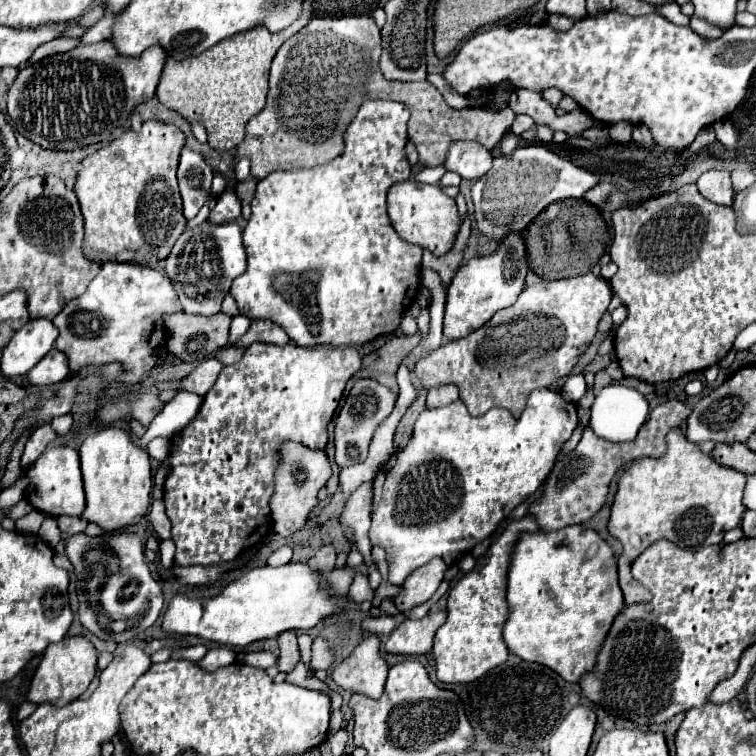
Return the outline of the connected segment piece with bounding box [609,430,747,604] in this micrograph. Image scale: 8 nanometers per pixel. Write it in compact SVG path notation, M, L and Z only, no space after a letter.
M671 430L667 434L667 454L661 458L641 458L633 462L625 474L619 480L619 490L615 496L615 502L611 506L611 520L609 520L609 532L621 540L625 552L619 558L619 584L625 594L625 604L633 602L649 602L647 590L639 586L631 578L631 562L639 558L639 554L657 540L669 540L685 550L697 550L709 544L723 542L723 536L727 530L737 528L741 524L745 506L743 506L743 488L745 488L747 476L717 464L707 454L699 450L697 444L689 442L681 430Z

